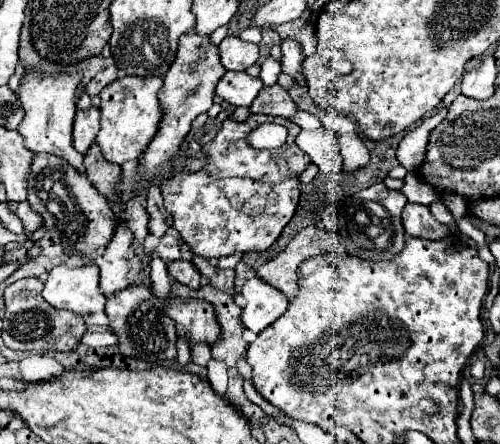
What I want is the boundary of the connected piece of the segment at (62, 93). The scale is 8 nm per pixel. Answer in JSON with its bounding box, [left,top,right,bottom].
[18,68,86,172]

